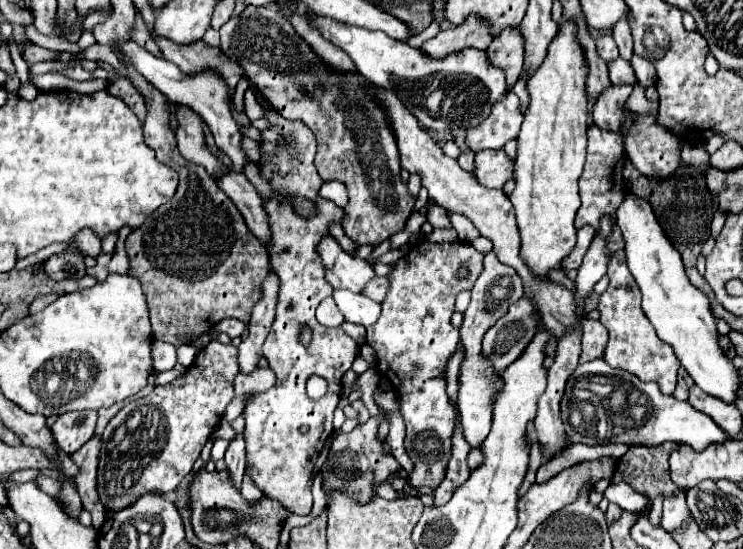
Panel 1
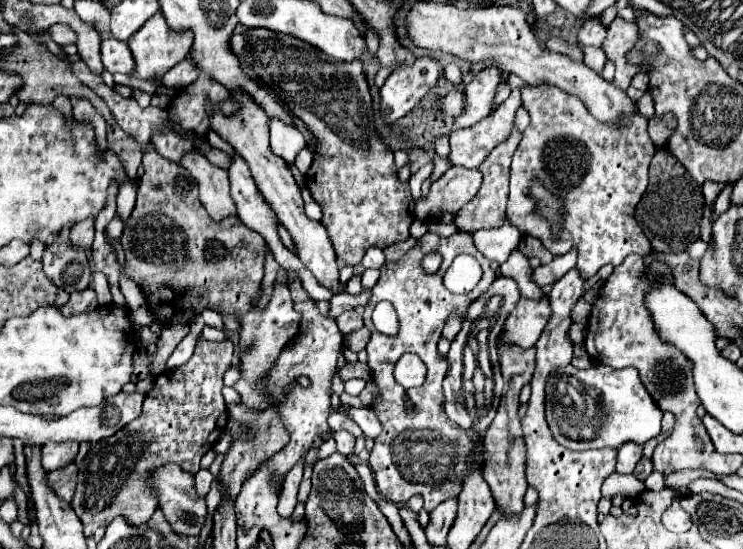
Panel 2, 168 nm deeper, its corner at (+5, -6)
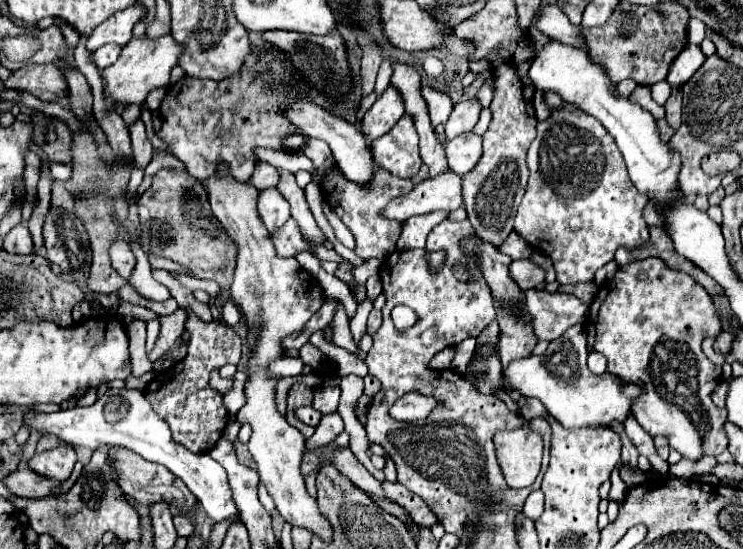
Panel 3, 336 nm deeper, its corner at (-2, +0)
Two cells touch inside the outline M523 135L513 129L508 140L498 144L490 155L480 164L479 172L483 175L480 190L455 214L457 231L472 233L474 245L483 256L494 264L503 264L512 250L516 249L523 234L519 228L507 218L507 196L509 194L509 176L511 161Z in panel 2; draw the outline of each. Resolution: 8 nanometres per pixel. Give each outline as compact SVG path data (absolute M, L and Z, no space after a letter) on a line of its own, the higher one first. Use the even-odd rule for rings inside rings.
M513 129L508 140L498 144L490 155L480 164L479 172L483 175L480 190L468 201L460 211L455 214L455 227L457 231L473 233L481 229L498 229L502 226L505 217L507 217L507 196L509 194L509 176L511 171L511 161L513 155L519 146L523 135L516 129Z
M505 217L498 229L481 229L472 233L474 245L483 256L494 264L503 264L512 250L516 249L523 234Z

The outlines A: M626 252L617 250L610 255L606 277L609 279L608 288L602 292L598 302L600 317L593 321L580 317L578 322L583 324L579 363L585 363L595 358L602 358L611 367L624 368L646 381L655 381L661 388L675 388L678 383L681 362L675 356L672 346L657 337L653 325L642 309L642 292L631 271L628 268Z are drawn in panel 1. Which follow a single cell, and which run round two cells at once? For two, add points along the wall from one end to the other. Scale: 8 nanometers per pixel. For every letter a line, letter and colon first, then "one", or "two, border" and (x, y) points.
A: two, border (597, 321), (606, 329), (607, 333), (603, 349), (604, 356)

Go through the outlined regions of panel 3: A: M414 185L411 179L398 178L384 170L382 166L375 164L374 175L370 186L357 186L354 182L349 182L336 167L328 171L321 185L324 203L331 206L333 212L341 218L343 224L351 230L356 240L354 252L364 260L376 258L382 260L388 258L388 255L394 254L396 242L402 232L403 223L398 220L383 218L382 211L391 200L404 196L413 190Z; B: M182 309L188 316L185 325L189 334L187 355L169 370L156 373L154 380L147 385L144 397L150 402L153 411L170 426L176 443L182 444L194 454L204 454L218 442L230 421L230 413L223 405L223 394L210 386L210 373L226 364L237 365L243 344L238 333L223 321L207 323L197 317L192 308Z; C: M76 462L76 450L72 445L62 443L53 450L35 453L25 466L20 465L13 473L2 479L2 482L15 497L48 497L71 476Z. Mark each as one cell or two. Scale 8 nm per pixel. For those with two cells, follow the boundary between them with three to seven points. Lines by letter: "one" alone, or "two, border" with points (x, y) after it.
A: one
B: one
C: two, border (25, 466), (28, 466), (44, 477), (62, 482)

